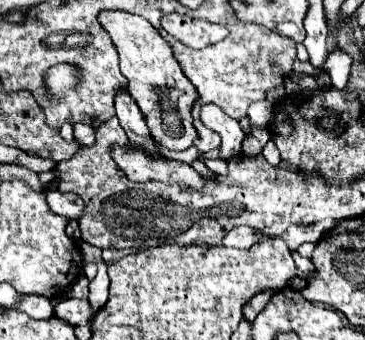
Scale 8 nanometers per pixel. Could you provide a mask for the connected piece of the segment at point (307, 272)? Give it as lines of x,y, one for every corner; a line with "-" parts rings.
293,252
293,260
295,260
295,264
297,264
297,270
299,270
303,276
311,278
311,276
317,274
317,268
315,268
315,264
313,264
309,258
303,258
303,256
299,256
297,252

